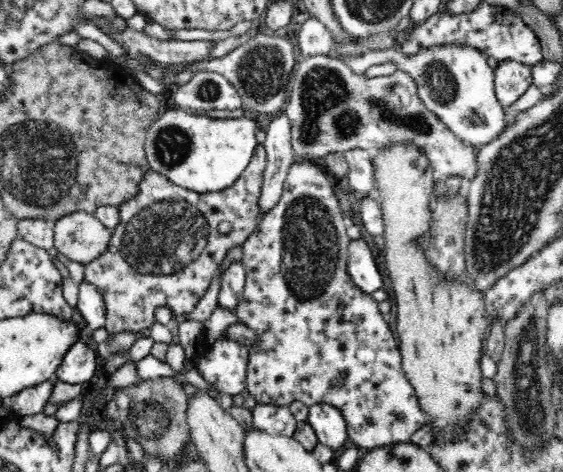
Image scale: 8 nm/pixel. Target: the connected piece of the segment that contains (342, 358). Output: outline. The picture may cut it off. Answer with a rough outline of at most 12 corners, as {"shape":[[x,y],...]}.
{"shape":[[321,163],[242,244],[258,404],[374,449],[426,424]]}

